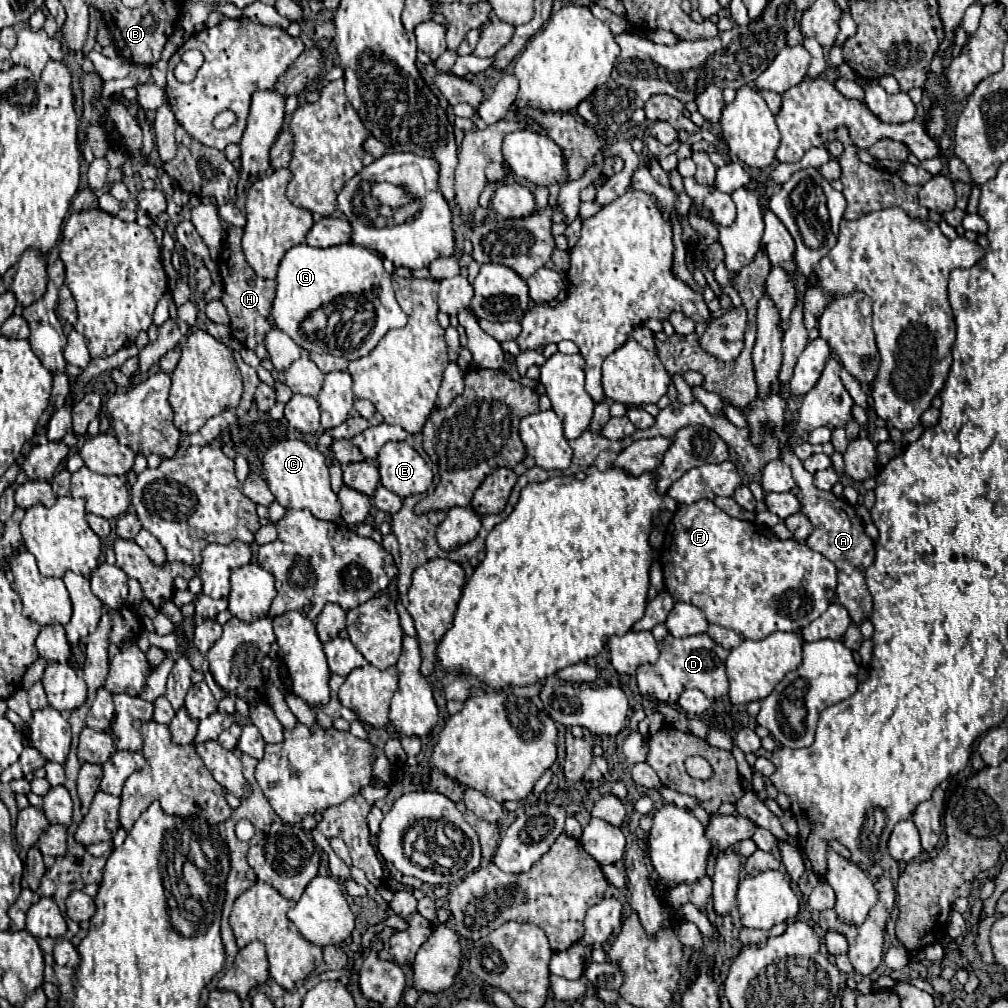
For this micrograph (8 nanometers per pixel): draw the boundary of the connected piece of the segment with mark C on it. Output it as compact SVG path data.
M287 439L267 449L261 463L263 463L263 473L271 493L285 509L311 509L311 513L323 521L339 519L341 505L329 485L329 469L327 469L325 457L317 449L311 449L303 441Z

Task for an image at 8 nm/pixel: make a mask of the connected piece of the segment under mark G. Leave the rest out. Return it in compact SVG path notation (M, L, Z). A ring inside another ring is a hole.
M305 243L291 247L279 265L277 295L271 315L275 319L275 327L285 331L301 349L331 353L349 361L369 355L389 329L397 329L407 323L407 315L395 299L391 275L385 271L381 257L355 243L327 249L309 247ZM335 303L343 305L347 321L339 319L335 325L327 323L319 329L319 333L303 333L301 323L311 317L313 311Z

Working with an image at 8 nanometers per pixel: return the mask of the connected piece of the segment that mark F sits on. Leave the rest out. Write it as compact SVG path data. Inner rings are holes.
M701 499L693 505L679 505L675 515L671 547L665 549L661 567L665 587L675 601L699 607L709 623L733 629L743 639L763 639L775 631L799 633L817 619L833 601L837 587L837 569L821 553L811 551L795 539L779 539L767 525L739 521L715 507L713 501Z

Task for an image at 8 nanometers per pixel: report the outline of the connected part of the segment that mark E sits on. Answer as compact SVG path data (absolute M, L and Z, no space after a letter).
M405 441L383 445L377 457L377 467L381 485L401 499L425 493L433 481L433 473L425 459Z

